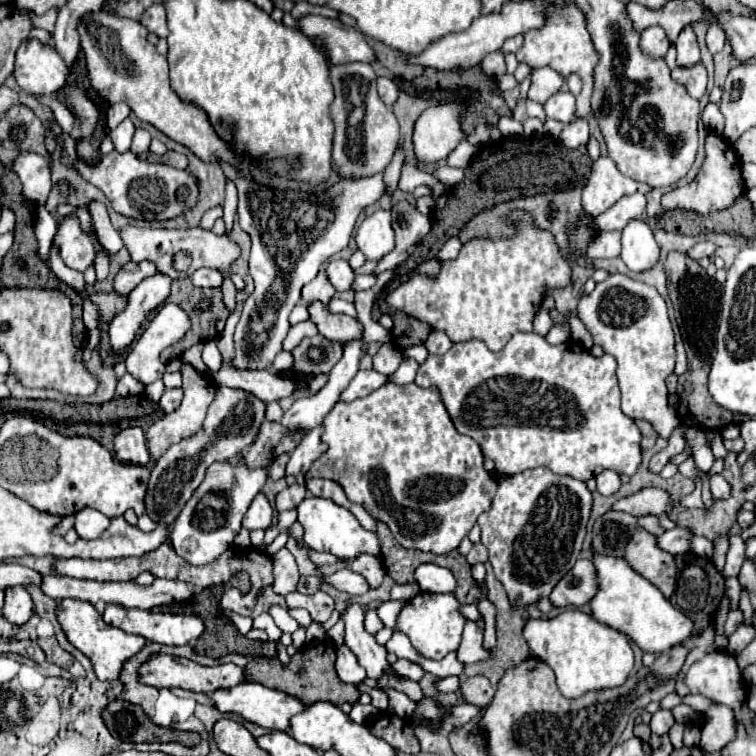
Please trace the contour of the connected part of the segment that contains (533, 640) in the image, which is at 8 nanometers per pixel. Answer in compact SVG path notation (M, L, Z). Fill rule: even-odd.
M565 611L555 619L531 619L527 621L523 635L531 653L555 671L557 685L567 699L577 699L597 689L619 687L633 669L629 639L581 611Z

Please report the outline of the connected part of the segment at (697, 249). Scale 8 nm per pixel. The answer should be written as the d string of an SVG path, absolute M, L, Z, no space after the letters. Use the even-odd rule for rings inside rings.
M709 241L697 243L697 245L693 245L693 247L687 251L687 255L689 255L691 259L695 259L695 261L699 261L699 259L703 259L703 257L711 257L713 253L715 253L715 245L709 243Z

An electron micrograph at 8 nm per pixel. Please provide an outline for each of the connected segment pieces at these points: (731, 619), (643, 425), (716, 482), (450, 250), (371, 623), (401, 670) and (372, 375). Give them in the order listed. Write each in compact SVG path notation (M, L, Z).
M739 609L735 613L729 613L727 621L725 621L725 635L729 637L733 633L733 629L737 629L741 625L741 621L743 621L743 615L741 615Z
M637 421L637 425L639 425L641 433L643 433L641 449L651 449L651 447L655 445L655 441L657 441L657 433L655 433L655 429L653 429L647 421Z
M711 475L709 477L709 483L711 483L711 493L713 493L713 497L727 497L729 495L729 491L725 489L725 481L723 481L723 477L721 475Z
M451 237L445 241L445 245L441 247L437 257L439 257L439 261L449 261L449 259L455 259L459 255L459 251L461 251L461 241L457 237Z
M367 609L367 611L365 611L365 629L367 629L371 635L375 635L379 629L383 629L381 619L379 619L379 617L377 617L377 613L375 613L375 611L371 611L371 609Z
M399 659L395 663L395 669L397 669L399 675L403 675L403 677L407 677L411 681L419 681L423 677L423 669L417 663L411 663L407 659Z
M373 369L371 371L359 371L353 377L353 381L349 383L349 387L341 393L339 401L349 403L349 401L355 401L357 397L365 397L367 393L371 393L371 391L379 389L381 385L385 385L385 381L387 381L387 377L377 373L377 371L373 371Z

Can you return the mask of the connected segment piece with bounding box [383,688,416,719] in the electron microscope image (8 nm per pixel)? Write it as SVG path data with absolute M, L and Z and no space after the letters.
M391 688L383 689L390 698L390 705L388 707L388 711L397 715L403 719L410 718L415 711L416 703L411 700L407 695L398 692Z

